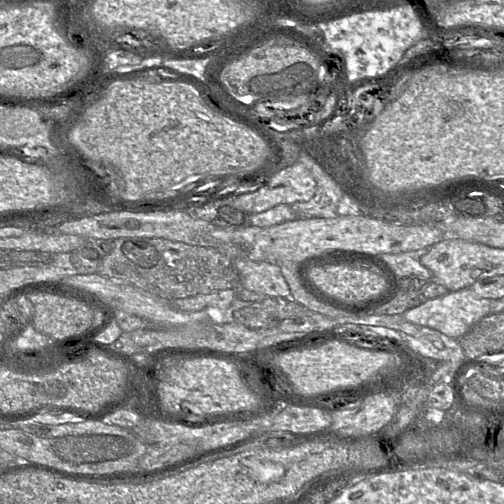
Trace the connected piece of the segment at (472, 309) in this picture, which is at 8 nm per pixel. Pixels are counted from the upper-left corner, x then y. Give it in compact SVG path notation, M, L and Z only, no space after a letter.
M469 287L458 291L448 291L445 295L427 299L417 307L405 311L402 315L410 323L429 327L440 333L459 339L475 323L490 313L491 299L482 298Z

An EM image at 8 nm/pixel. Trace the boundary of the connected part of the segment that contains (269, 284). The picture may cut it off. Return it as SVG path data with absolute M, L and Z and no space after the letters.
M246 258L233 260L240 287L269 297L291 298L289 286L278 265Z

